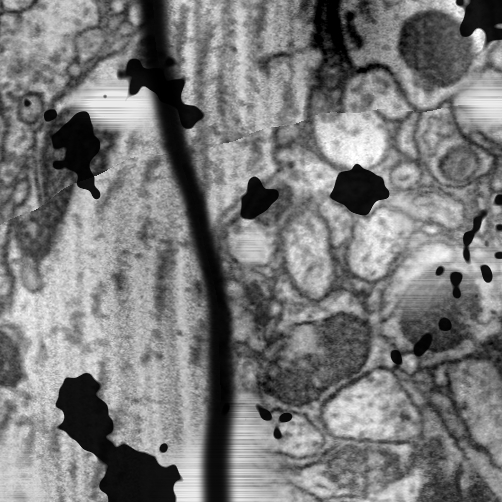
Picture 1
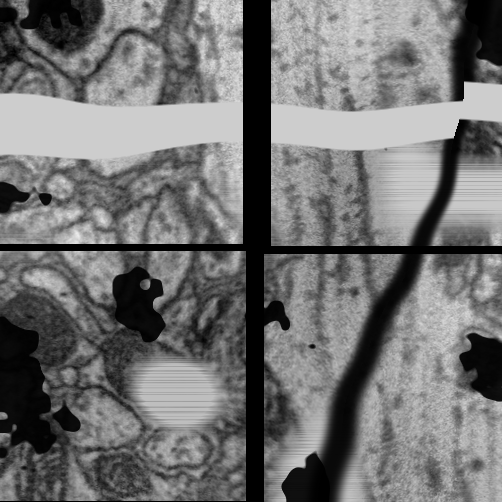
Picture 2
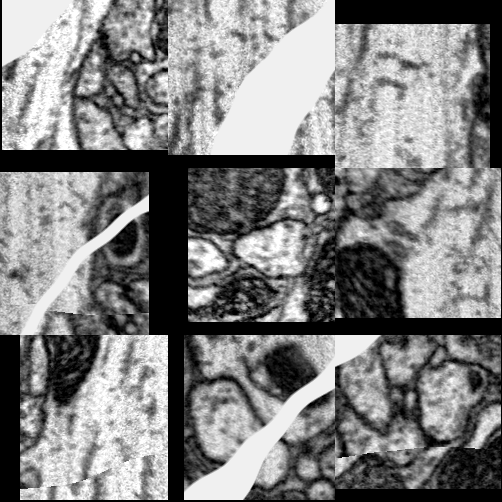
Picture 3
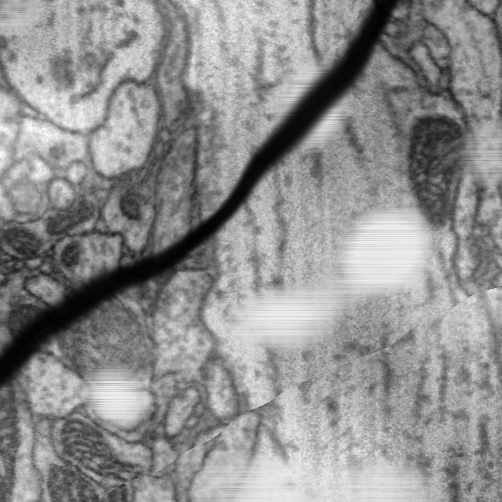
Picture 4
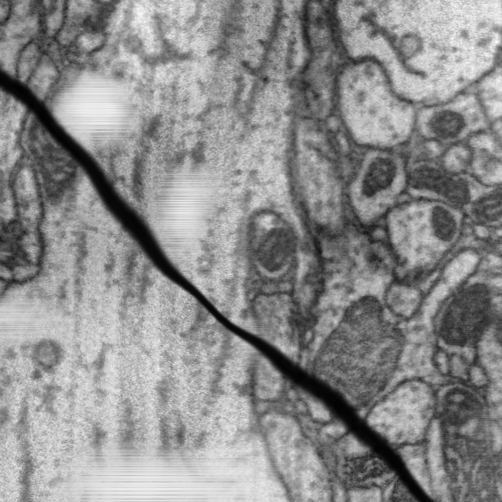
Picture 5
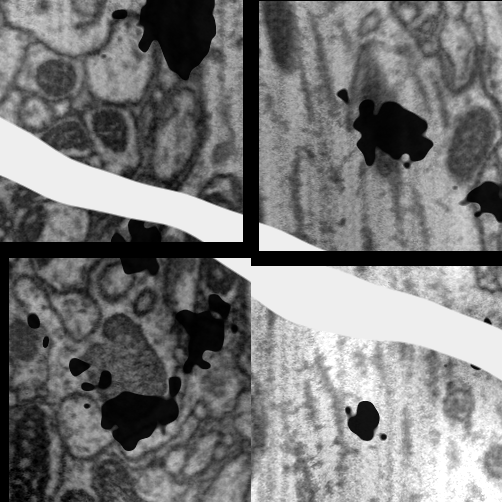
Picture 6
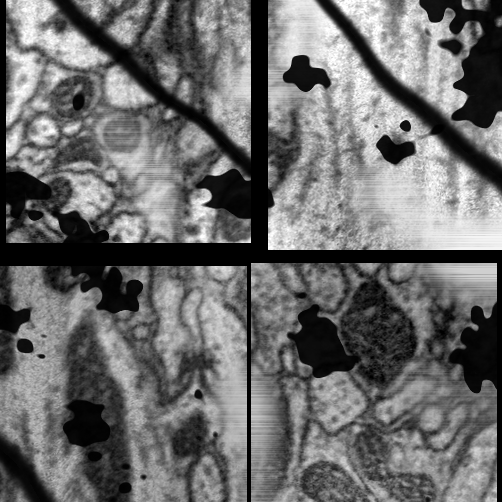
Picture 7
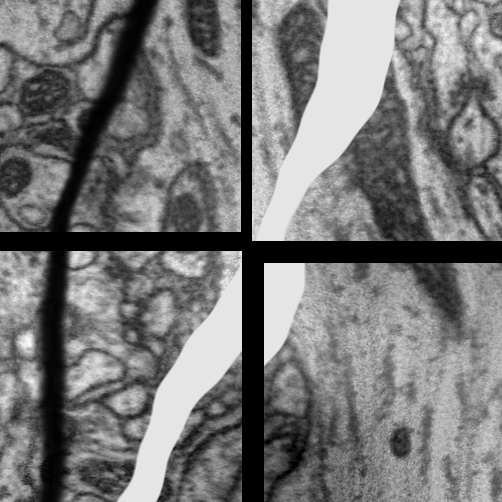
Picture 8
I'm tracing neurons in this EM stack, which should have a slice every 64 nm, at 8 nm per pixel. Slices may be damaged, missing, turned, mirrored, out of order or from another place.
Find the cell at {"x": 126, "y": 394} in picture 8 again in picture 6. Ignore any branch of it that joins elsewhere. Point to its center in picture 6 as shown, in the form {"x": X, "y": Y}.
{"x": 176, "y": 461}

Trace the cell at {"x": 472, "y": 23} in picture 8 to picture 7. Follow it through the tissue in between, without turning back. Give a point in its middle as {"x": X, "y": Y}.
{"x": 191, "y": 304}

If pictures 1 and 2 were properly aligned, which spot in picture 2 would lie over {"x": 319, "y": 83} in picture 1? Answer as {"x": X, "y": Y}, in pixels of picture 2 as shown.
{"x": 189, "y": 58}

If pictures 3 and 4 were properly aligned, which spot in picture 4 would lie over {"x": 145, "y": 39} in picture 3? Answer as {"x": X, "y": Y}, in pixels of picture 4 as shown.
{"x": 166, "y": 360}

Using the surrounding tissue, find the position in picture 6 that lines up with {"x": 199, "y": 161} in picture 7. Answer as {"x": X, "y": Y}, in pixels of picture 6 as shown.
{"x": 181, "y": 156}

